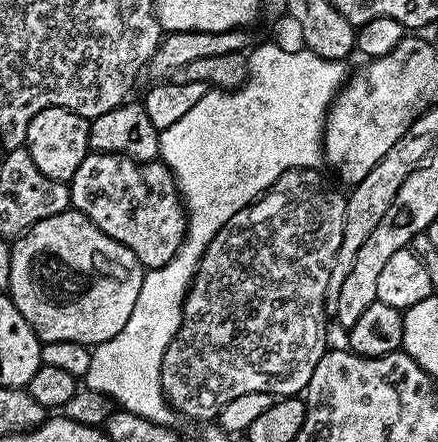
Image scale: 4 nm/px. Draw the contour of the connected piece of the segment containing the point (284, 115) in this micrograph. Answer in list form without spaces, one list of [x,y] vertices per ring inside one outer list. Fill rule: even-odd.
[[[275,43],[252,46],[247,55],[247,82],[242,87],[234,91],[208,90],[207,95],[201,97],[201,101],[197,101],[185,117],[181,117],[181,121],[159,132],[159,159],[175,179],[187,216],[185,238],[168,263],[152,267],[144,274],[141,293],[137,293],[137,305],[133,305],[133,313],[129,313],[125,329],[92,350],[89,373],[85,377],[86,387],[107,396],[122,410],[137,413],[137,417],[168,425],[174,424],[174,419],[177,419],[161,389],[161,361],[165,357],[165,349],[169,349],[169,341],[173,341],[177,329],[183,324],[183,302],[209,241],[217,237],[219,230],[242,207],[248,207],[260,198],[284,173],[320,166],[327,110],[348,78],[348,64],[338,59],[317,57],[306,49],[298,50],[286,51]]]

